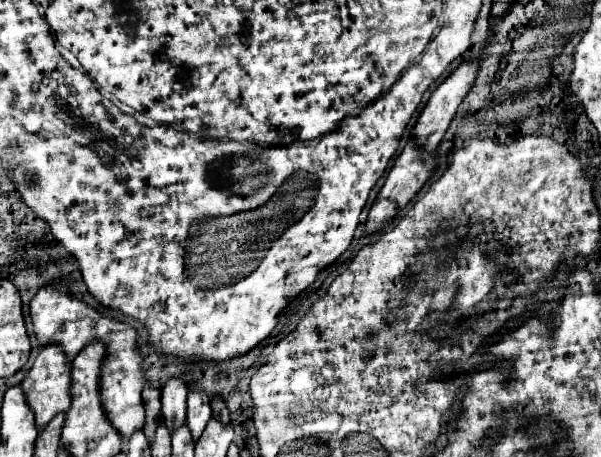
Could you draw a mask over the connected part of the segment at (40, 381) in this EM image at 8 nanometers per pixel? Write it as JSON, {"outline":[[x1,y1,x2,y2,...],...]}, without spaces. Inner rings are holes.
{"outline":[[50,343,46,347,40,347,32,369,26,373,26,377,22,381,22,389,24,389,30,409,36,415,38,429,42,429,56,413,68,411,68,407,70,407,70,367,72,367,72,363,68,361,66,353,62,351,62,345]]}

